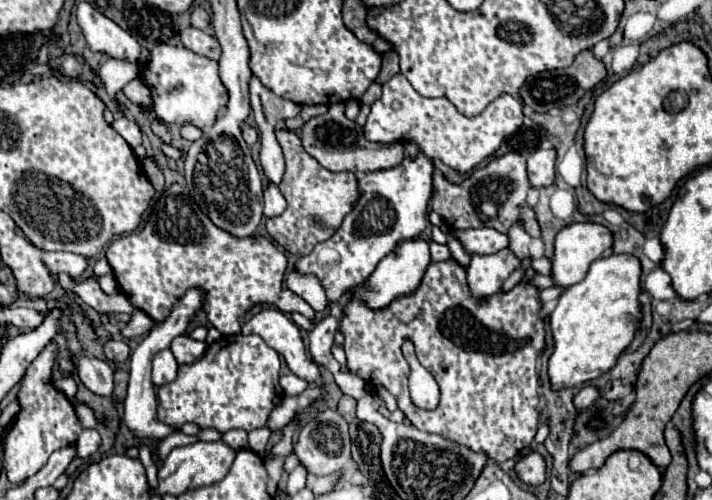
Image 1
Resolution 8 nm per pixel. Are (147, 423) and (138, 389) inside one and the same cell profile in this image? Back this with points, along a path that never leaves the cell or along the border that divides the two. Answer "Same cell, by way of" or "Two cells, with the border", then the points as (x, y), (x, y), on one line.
Same cell, by way of (139, 419)

